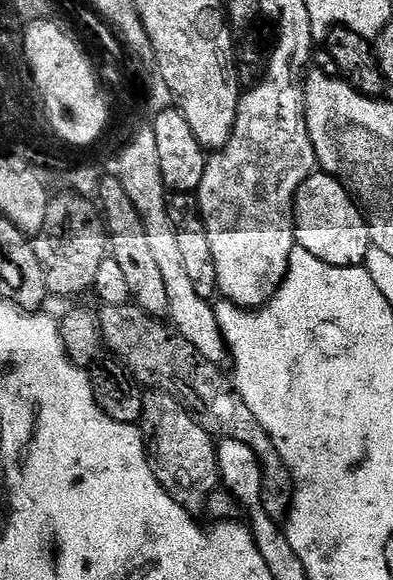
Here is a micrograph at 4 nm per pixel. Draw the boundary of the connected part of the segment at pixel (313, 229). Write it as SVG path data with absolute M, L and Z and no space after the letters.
M314 172L307 180L303 180L303 184L297 189L297 196L293 200L293 220L296 228L296 245L300 249L311 252L311 256L332 266L359 266L364 263L371 245L369 225L365 223L365 215L345 191L343 184L334 180L330 174Z

